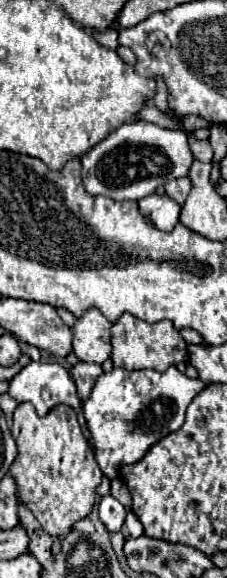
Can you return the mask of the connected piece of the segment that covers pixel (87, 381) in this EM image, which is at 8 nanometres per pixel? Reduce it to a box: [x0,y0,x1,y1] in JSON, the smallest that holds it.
[72,361,102,401]

